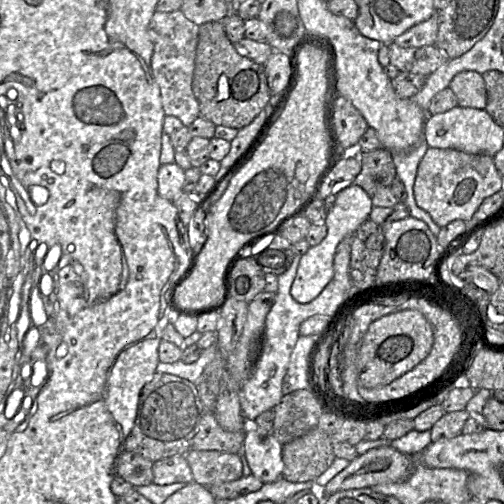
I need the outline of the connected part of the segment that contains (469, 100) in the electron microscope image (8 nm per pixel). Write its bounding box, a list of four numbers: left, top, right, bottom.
[449,70,486,109]

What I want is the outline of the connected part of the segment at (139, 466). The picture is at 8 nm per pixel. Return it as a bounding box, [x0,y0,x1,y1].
[116,451,153,487]

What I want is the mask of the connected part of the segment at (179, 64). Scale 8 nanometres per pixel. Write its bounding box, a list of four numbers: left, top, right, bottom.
[148,10,200,126]

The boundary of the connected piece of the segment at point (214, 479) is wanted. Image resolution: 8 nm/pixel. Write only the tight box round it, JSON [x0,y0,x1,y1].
[186,449,243,487]

